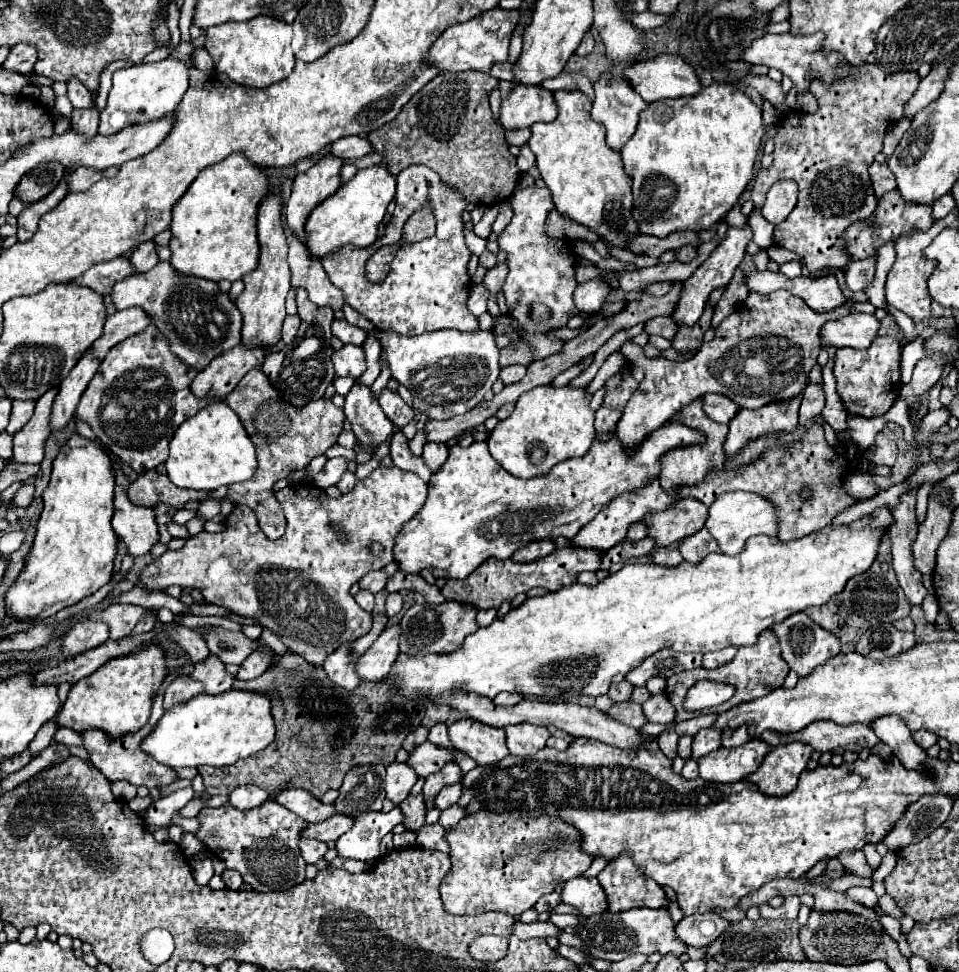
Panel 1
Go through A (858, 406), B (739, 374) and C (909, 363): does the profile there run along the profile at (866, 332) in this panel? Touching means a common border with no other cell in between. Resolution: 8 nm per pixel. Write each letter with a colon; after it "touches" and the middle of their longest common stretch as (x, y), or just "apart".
A: touches (858, 348)
B: touches (840, 318)
C: apart

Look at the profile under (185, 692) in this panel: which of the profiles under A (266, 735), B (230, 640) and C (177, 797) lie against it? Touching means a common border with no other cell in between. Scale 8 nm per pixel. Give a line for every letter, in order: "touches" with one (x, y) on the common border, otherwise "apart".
A: touches (184, 702)
B: apart
C: apart

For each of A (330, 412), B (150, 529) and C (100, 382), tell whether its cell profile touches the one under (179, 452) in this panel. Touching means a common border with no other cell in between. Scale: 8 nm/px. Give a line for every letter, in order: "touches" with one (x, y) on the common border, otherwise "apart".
A: touches (248, 437)
B: apart
C: touches (180, 426)

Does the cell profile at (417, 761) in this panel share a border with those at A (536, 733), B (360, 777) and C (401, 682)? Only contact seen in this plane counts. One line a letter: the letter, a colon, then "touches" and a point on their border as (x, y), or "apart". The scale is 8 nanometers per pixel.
A: apart
B: apart
C: apart

